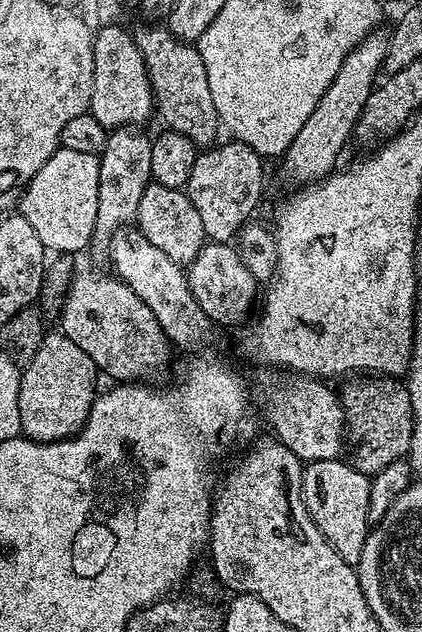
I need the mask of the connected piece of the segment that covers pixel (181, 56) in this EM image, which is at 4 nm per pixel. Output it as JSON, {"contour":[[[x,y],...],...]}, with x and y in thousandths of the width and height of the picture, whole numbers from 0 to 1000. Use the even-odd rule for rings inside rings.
{"contour":[[[346,38],[315,49],[318,68],[341,92],[355,142],[365,149],[365,172],[384,185],[391,204],[445,215],[462,231],[495,234],[521,212],[512,165],[502,165],[502,144],[493,141],[493,114],[483,114],[483,95],[474,95],[467,71],[429,66],[384,38]]]}

